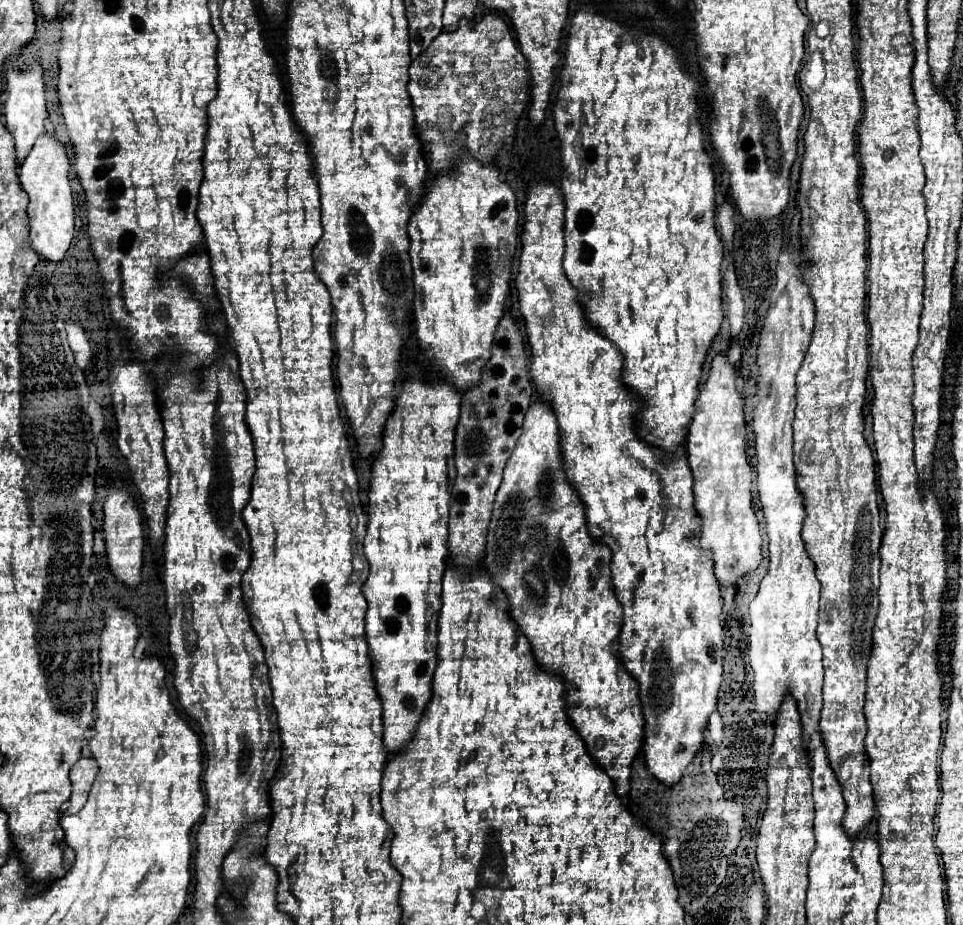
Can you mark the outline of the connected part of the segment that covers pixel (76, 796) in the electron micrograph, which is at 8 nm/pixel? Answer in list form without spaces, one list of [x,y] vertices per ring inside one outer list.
[[[79,758],[79,762],[71,768],[71,784],[73,784],[73,794],[69,798],[69,814],[79,812],[85,802],[87,802],[87,794],[91,790],[91,784],[95,780],[99,772],[99,766],[93,758]]]

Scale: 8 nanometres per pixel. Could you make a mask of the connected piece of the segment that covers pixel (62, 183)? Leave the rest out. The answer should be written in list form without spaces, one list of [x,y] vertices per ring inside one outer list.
[[[51,132],[41,134],[37,138],[33,150],[23,160],[19,170],[19,182],[23,190],[29,194],[29,232],[31,232],[31,248],[43,256],[45,260],[59,262],[65,258],[69,244],[75,232],[75,204],[73,204],[73,190],[69,180],[71,158],[69,152],[71,144],[63,144]]]

